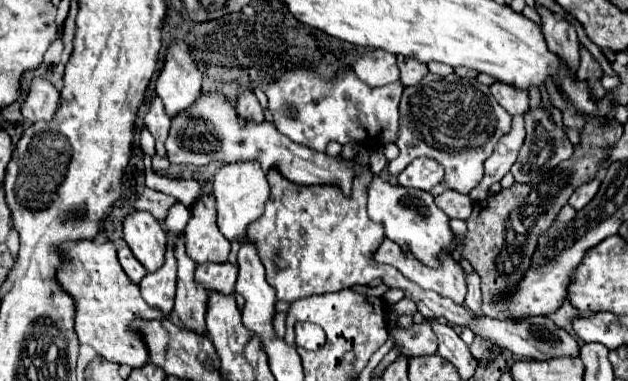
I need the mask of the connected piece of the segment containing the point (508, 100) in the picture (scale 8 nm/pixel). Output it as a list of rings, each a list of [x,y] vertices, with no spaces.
[[[494,82],[490,86],[490,92],[492,96],[498,100],[498,104],[510,112],[512,116],[516,114],[526,114],[528,110],[528,92],[526,90],[516,90],[508,84],[502,84],[502,82]]]

